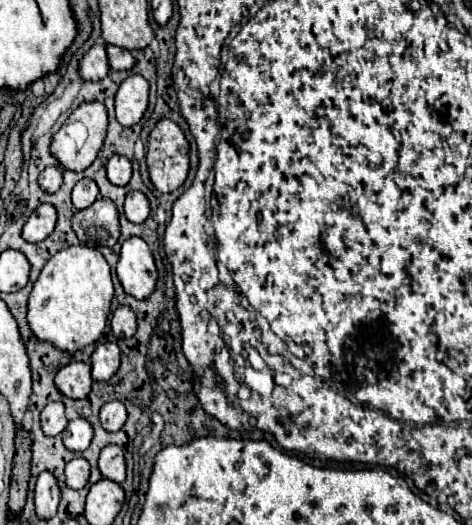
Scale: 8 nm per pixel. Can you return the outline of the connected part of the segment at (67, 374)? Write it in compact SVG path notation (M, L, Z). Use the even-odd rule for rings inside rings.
M73 361L65 367L61 367L55 375L55 387L71 399L85 399L89 395L89 389L93 385L89 365Z

